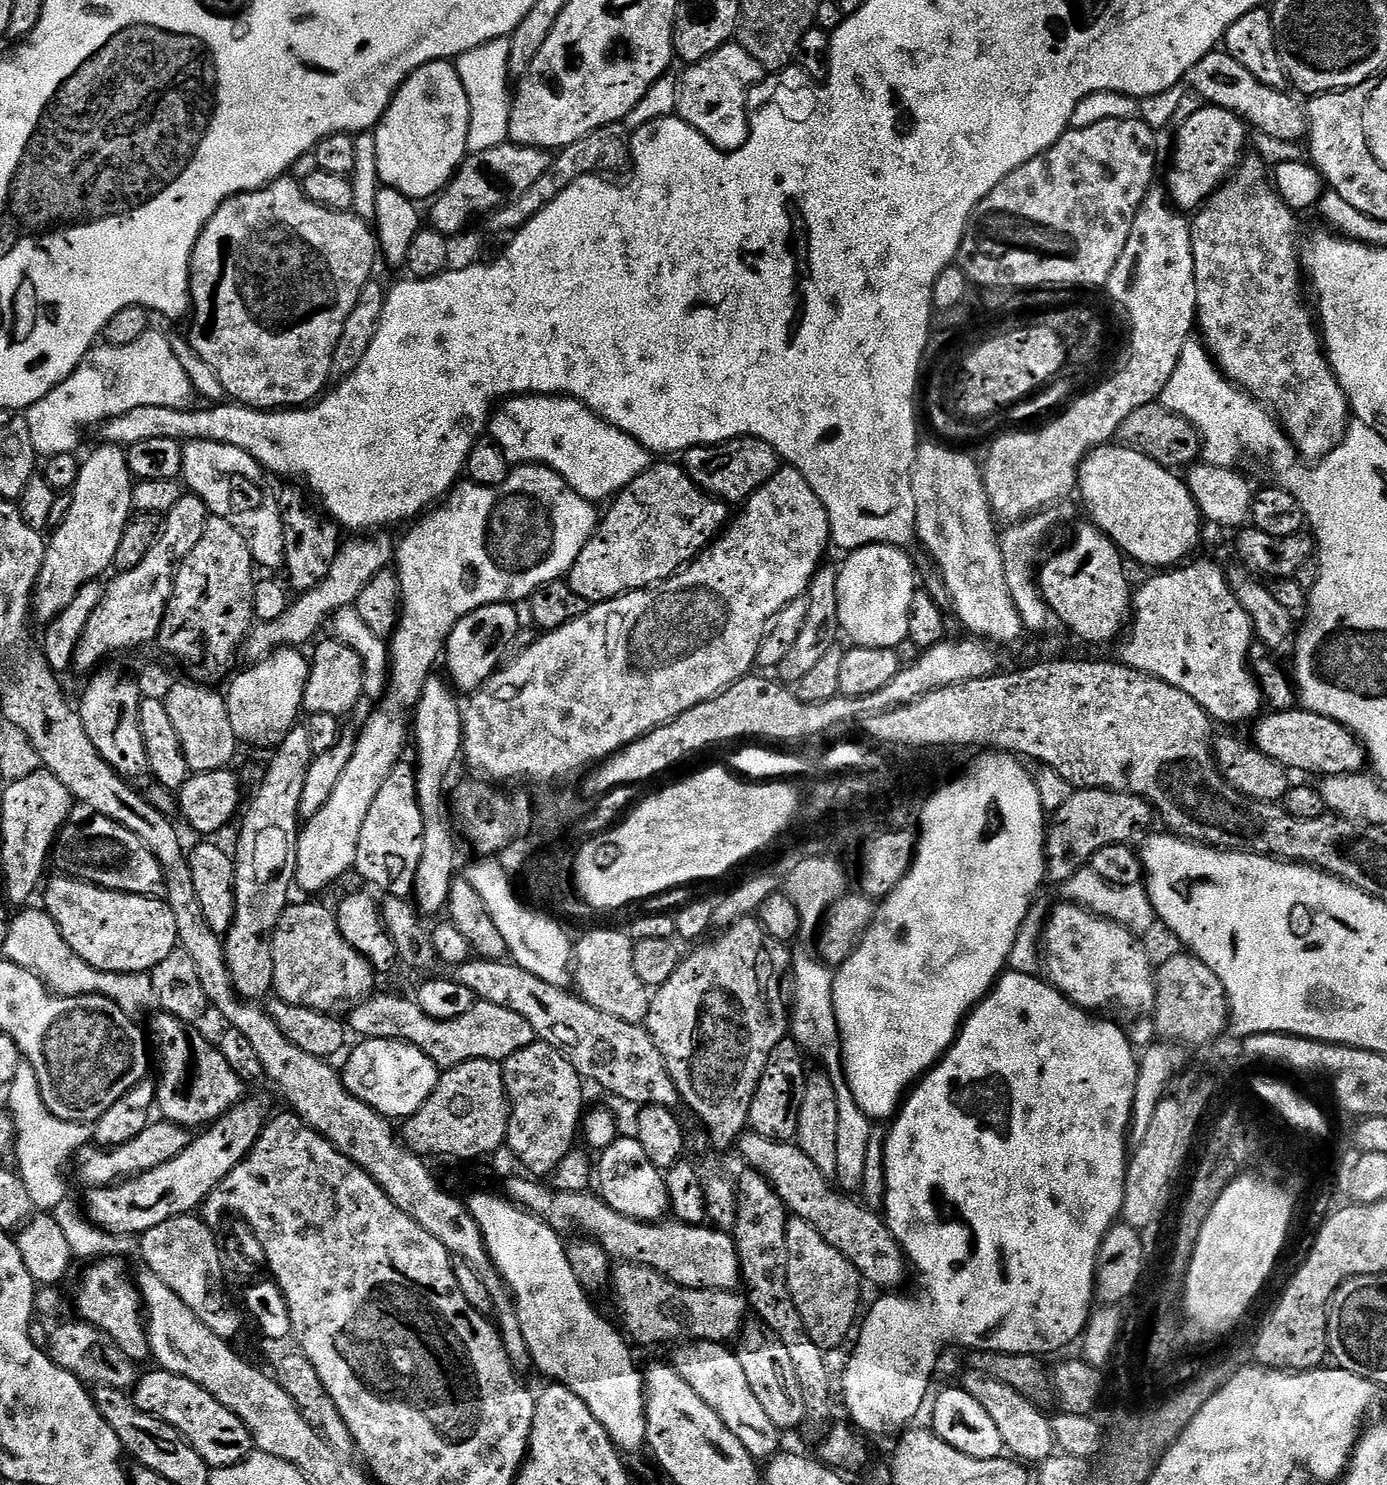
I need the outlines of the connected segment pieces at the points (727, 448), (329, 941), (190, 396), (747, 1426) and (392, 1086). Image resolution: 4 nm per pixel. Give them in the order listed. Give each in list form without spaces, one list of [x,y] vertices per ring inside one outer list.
[[[742,436],[738,440],[725,440],[723,444],[705,444],[688,449],[683,453],[682,467],[696,486],[709,496],[725,502],[744,502],[776,473],[778,457],[766,442],[753,436]]]
[[[296,904],[284,909],[272,934],[274,992],[294,1008],[331,1013],[343,1000],[363,1002],[377,991],[378,973],[368,959],[338,930],[333,909],[320,904]]]
[[[149,330],[130,346],[93,347],[61,384],[31,404],[26,410],[30,442],[34,442],[40,458],[75,453],[80,431],[91,424],[100,426],[110,418],[138,410],[138,406],[166,406],[182,412],[191,409],[197,400],[196,388],[171,349],[169,337]]]
[[[699,1342],[685,1343],[676,1350],[674,1367],[677,1374],[692,1387],[698,1398],[702,1398],[702,1402],[706,1402],[706,1406],[710,1406],[710,1410],[714,1410],[714,1414],[718,1414],[718,1418],[722,1418],[722,1422],[726,1422],[728,1429],[736,1435],[738,1442],[742,1442],[742,1446],[746,1446],[746,1450],[750,1450],[752,1457],[758,1462],[767,1462],[777,1455],[782,1448],[781,1429],[770,1422],[758,1398],[754,1398],[750,1382],[746,1382],[746,1373],[742,1371],[742,1362],[735,1351],[722,1344]]]
[[[361,1039],[360,1045],[348,1056],[348,1061],[342,1067],[342,1079],[350,1092],[362,1102],[369,1104],[379,1116],[392,1122],[403,1122],[424,1105],[434,1094],[440,1081],[441,1069],[418,1046],[407,1044],[401,1040],[366,1040]]]

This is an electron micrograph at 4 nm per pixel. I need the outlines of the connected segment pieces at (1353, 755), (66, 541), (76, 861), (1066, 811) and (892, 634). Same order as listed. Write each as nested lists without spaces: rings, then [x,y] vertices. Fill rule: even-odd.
[[[1307,710],[1269,711],[1255,721],[1254,743],[1262,754],[1274,758],[1289,770],[1313,772],[1316,778],[1364,772],[1366,749],[1359,736],[1334,718]]]
[[[101,443],[80,465],[76,484],[70,489],[72,501],[70,514],[62,526],[51,533],[44,553],[44,565],[36,583],[34,612],[44,622],[50,622],[70,602],[84,584],[100,580],[107,568],[116,562],[118,542],[122,542],[122,530],[128,525],[132,510],[132,486],[134,477],[128,469],[128,457],[123,447]]]
[[[93,815],[85,828],[68,826],[61,831],[55,845],[60,860],[71,875],[99,884],[115,892],[129,892],[135,896],[156,896],[164,888],[164,867],[158,858],[126,826],[105,816]]]
[[[1081,788],[1062,806],[1055,809],[1056,817],[1051,817],[1047,825],[1049,881],[1063,882],[1091,861],[1098,850],[1111,844],[1128,844],[1136,832],[1147,833],[1154,824],[1154,809],[1140,796],[1130,792],[1111,792],[1109,788]]]
[[[868,544],[864,548],[849,551],[848,561],[839,565],[838,618],[843,635],[848,635],[855,647],[899,649],[900,643],[908,640],[910,602],[914,602],[914,594],[918,590],[916,568],[908,554],[905,549],[894,548],[890,544]]]

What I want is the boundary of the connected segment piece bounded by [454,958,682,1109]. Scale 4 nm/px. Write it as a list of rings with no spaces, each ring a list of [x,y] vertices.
[[[469,958],[459,965],[454,972],[455,979],[462,982],[462,986],[467,986],[469,990],[474,990],[477,1000],[485,1000],[486,1002],[494,1002],[498,1006],[506,1006],[510,1010],[514,1010],[518,1014],[522,1014],[522,1018],[526,1018],[526,1022],[530,1022],[530,1026],[534,1026],[534,1034],[537,1041],[542,1044],[549,1044],[554,1046],[573,1066],[576,1071],[580,1073],[585,1081],[597,1084],[600,1088],[605,1088],[608,1092],[613,1092],[616,1096],[621,1096],[624,1100],[629,1100],[630,1103],[636,1104],[635,1106],[643,1106],[646,1104],[660,1104],[663,1108],[675,1109],[676,1103],[681,1103],[680,1091],[676,1088],[676,1083],[672,1081],[672,1075],[668,1072],[666,1062],[662,1058],[662,1054],[658,1050],[658,1046],[654,1042],[652,1035],[648,1033],[647,1027],[631,1024],[630,1022],[622,1022],[622,1018],[614,1018],[614,1014],[602,1014],[602,1010],[598,1010],[594,1006],[590,1006],[582,999],[575,991],[568,988],[559,988],[558,986],[550,986],[550,982],[542,982],[542,978],[538,978],[534,974],[530,974],[526,970],[522,970],[516,964],[509,962],[507,959],[502,960],[482,960],[479,958]]]

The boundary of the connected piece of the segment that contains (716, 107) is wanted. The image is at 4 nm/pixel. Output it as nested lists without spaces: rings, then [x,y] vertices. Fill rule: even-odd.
[[[729,42],[706,59],[687,65],[683,70],[684,77],[682,75],[679,77],[676,93],[676,112],[680,119],[685,120],[691,128],[697,128],[712,143],[712,147],[727,153],[738,151],[748,141],[750,89],[765,79],[766,73],[762,65],[742,45]]]

